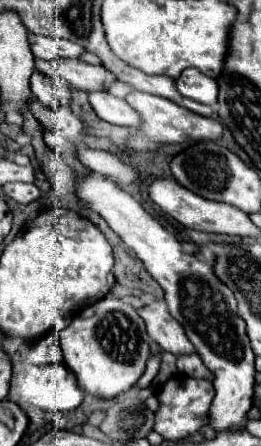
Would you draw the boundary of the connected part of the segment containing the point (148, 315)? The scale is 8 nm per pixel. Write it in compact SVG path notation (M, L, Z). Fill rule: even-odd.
M155 300L143 308L139 308L141 318L145 320L147 334L151 340L155 340L165 352L171 352L175 356L191 354L193 346L189 338L185 336L185 330L175 318L171 318L165 300Z

